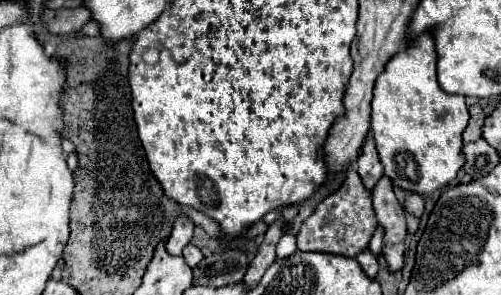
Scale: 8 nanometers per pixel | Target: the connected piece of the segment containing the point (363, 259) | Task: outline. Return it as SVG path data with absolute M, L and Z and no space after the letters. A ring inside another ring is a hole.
M369 250L361 252L361 256L357 256L355 260L357 260L357 262L359 262L359 266L363 268L365 276L375 278L375 274L377 274L377 270L379 270L379 262L377 262L377 258L375 258L375 256L373 256Z

